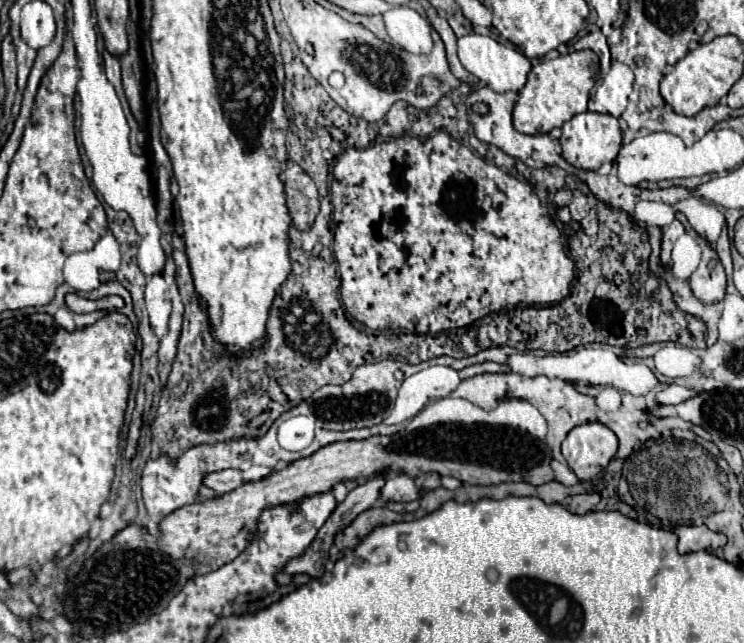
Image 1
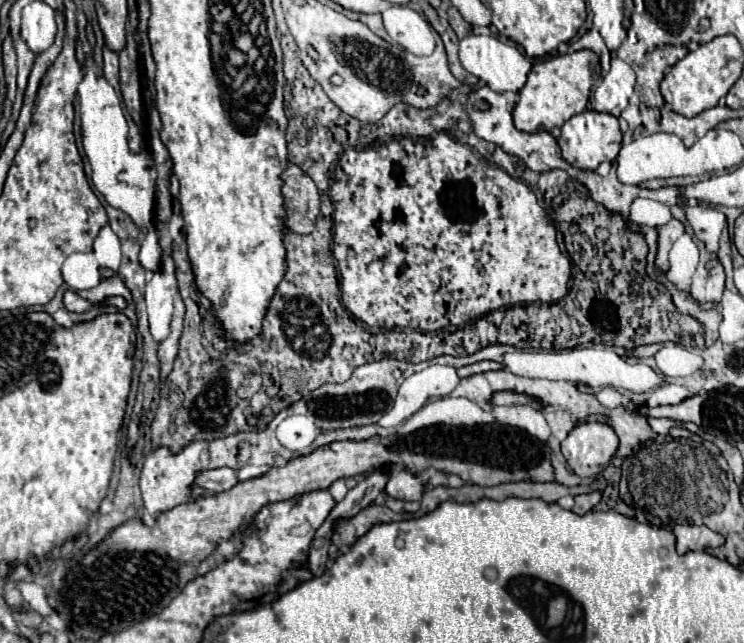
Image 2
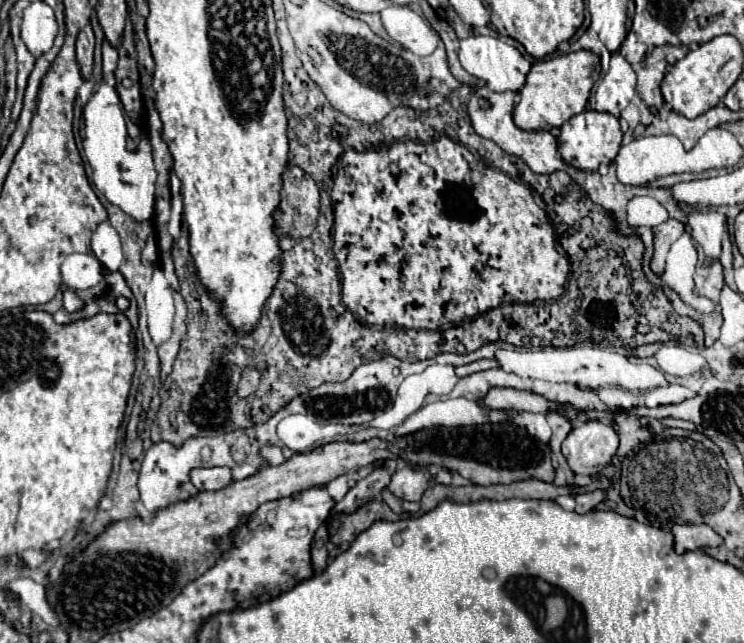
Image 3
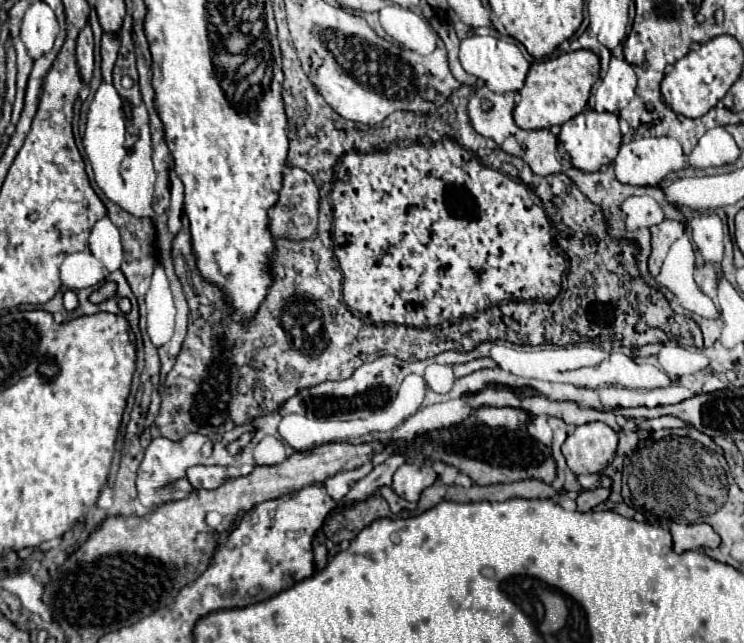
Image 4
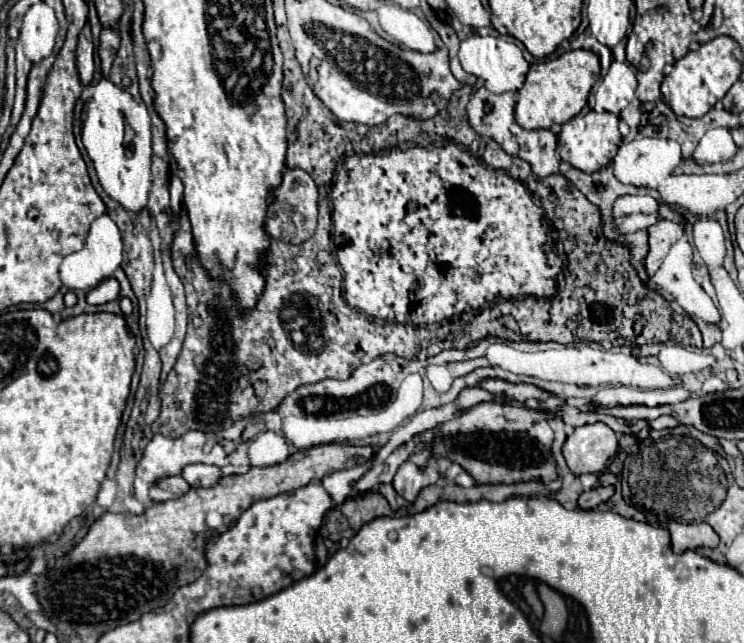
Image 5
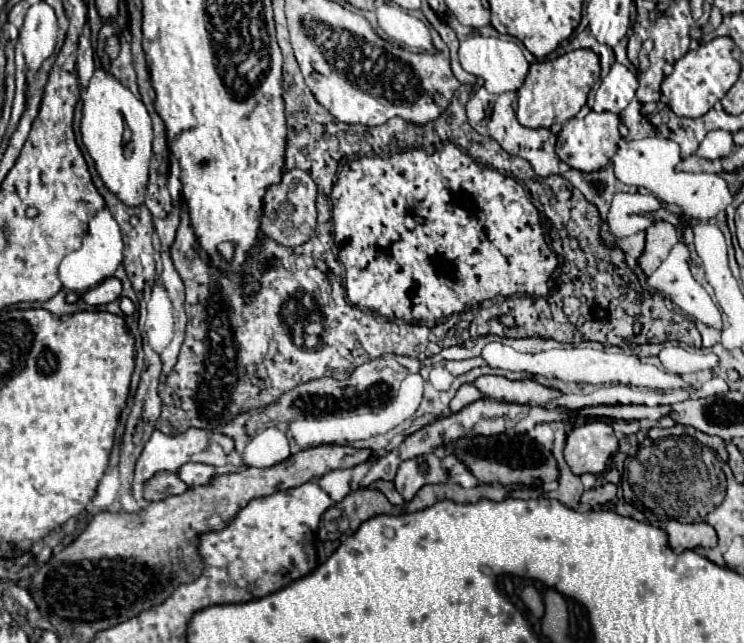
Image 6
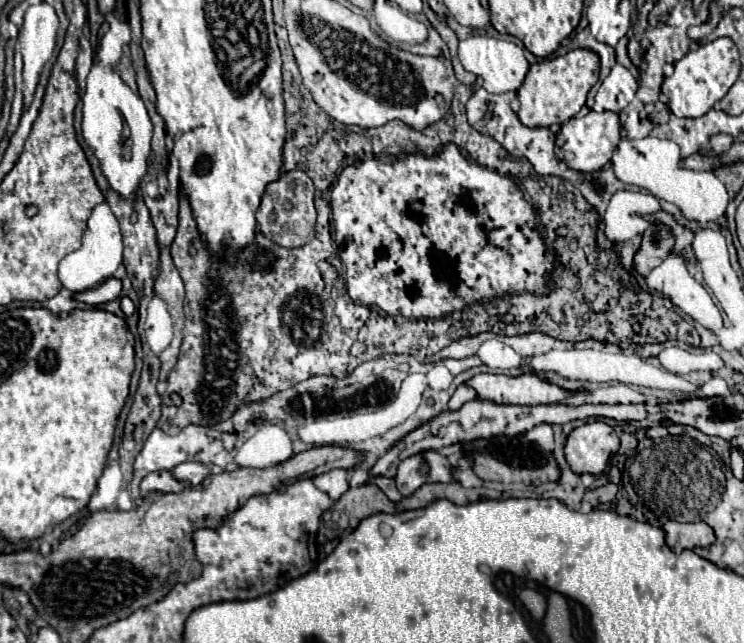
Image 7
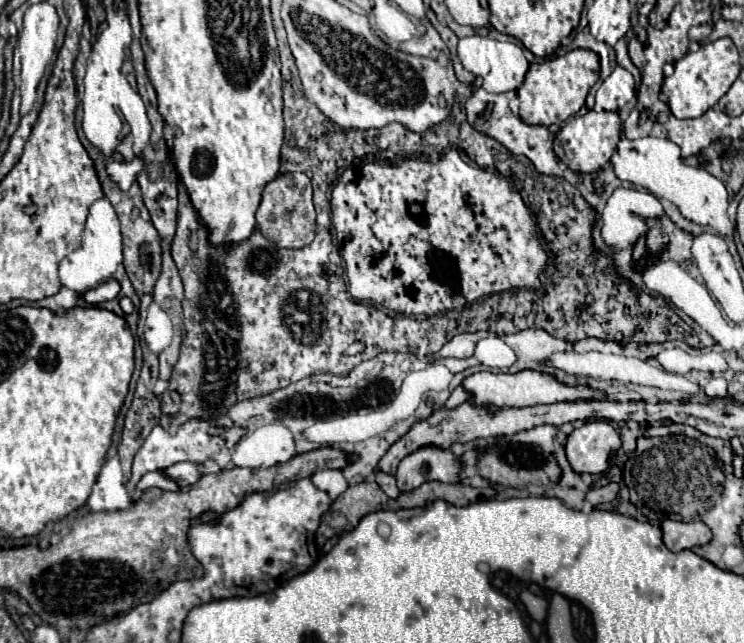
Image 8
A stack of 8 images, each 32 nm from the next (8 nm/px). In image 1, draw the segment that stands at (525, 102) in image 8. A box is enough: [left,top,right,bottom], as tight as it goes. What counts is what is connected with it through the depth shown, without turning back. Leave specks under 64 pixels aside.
[512,50,598,134]

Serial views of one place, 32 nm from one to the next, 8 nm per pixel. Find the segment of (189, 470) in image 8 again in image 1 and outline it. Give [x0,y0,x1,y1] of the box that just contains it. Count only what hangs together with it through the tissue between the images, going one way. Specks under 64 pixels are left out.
[202,470,244,494]

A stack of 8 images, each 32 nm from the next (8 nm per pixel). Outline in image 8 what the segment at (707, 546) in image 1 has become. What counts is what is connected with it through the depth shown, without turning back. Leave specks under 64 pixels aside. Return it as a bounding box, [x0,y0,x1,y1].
[662,522,712,552]

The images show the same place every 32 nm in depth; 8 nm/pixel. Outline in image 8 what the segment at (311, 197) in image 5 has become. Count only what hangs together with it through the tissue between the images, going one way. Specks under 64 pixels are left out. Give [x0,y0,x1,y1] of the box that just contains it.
[256,172,316,248]

